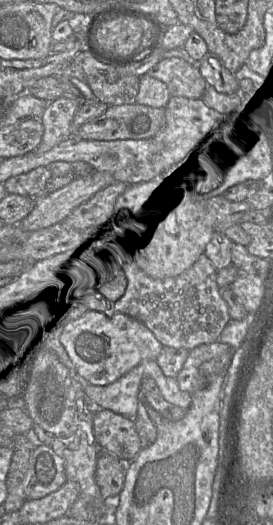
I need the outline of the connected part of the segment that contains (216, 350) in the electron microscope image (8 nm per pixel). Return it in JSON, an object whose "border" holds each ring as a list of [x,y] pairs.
{"border":[[[220,341],[193,348],[176,377],[179,388],[193,394],[205,388],[215,377],[226,375],[235,351]]]}

